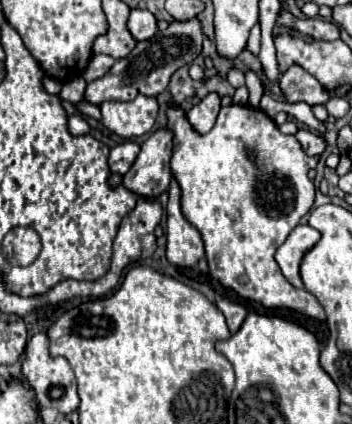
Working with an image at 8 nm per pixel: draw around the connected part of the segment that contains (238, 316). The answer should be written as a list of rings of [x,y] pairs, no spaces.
[[[222,298],[218,304],[216,304],[220,310],[222,310],[222,314],[226,316],[226,322],[228,322],[228,328],[230,328],[230,332],[232,334],[236,334],[238,332],[238,328],[242,326],[242,322],[244,322],[244,318],[246,318],[246,308],[242,306],[242,304],[238,304],[238,302],[230,302],[230,300],[226,300],[226,298]]]

